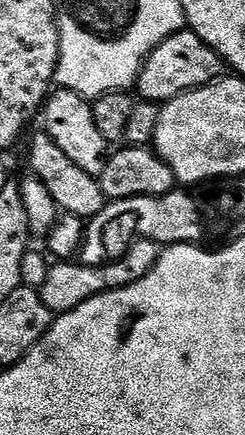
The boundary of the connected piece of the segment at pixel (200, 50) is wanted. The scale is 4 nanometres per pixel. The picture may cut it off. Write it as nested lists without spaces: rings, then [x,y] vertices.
[[[186,27],[180,33],[163,39],[159,47],[150,51],[137,77],[135,89],[140,100],[164,103],[179,95],[189,93],[192,89],[209,85],[218,80],[226,69],[223,58],[207,43],[203,43],[203,39],[199,39],[199,35],[195,35],[192,29]]]

